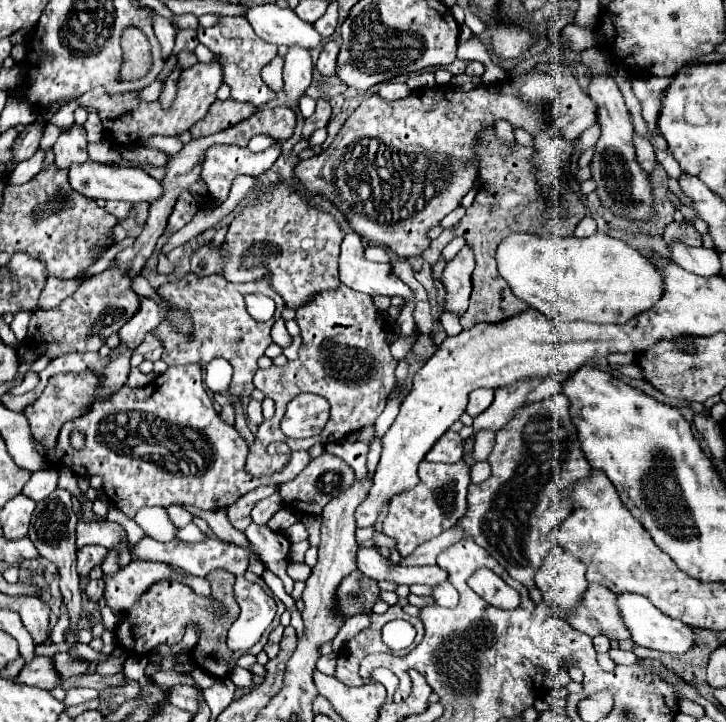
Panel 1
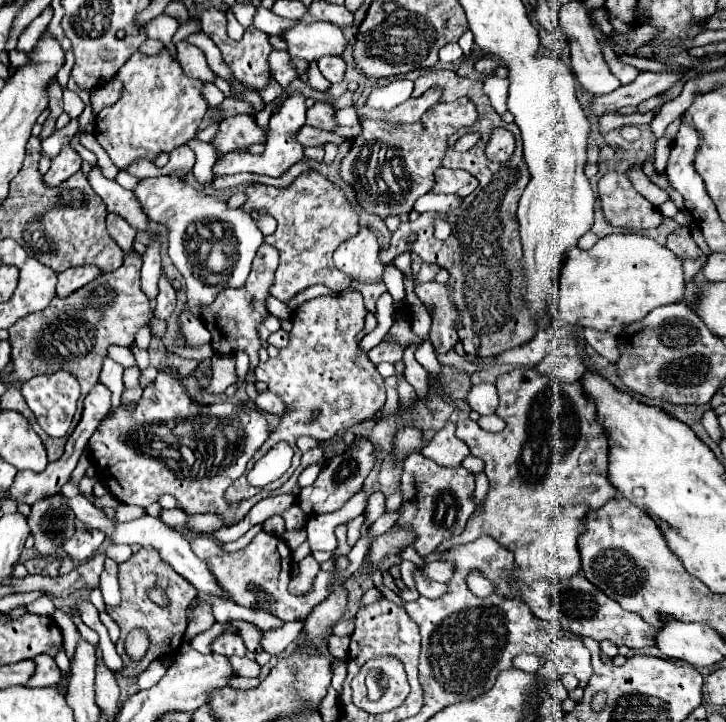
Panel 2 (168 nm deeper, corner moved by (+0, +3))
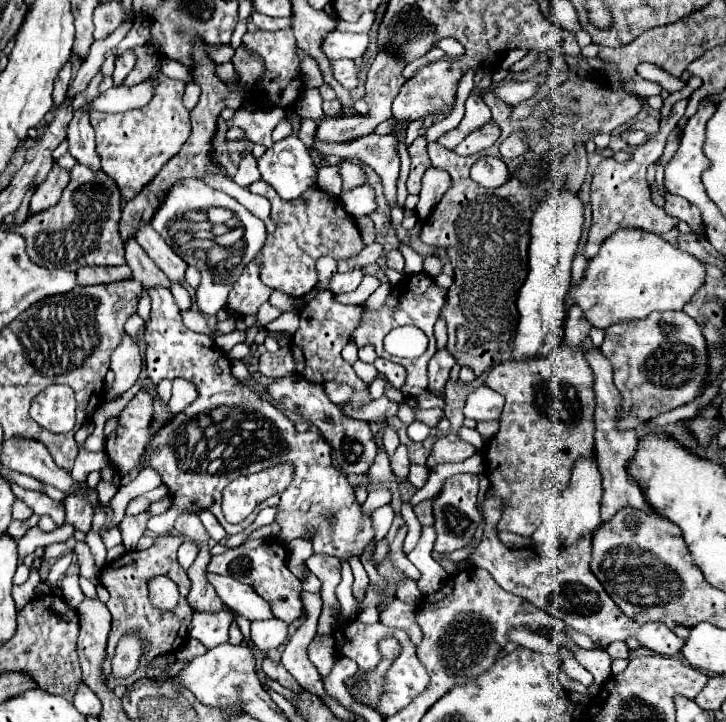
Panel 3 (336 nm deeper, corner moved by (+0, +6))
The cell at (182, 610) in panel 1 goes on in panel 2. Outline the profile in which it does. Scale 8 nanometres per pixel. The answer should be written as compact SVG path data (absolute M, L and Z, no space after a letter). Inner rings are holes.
M142 547L138 553L134 553L126 563L122 563L118 567L118 583L120 583L120 593L122 593L122 601L116 607L108 607L106 613L118 623L122 637L116 643L118 655L122 659L122 669L120 675L126 679L136 679L140 674L146 671L146 667L154 661L154 659L162 659L166 655L174 655L174 651L178 651L178 647L182 645L182 635L184 635L184 611L190 605L190 601L194 599L194 587L190 587L190 583L186 583L186 579L182 579L168 563L164 563L158 555L158 551L150 549L150 547ZM150 587L160 587L166 591L170 605L168 607L158 607L156 603L152 603L148 599L148 589ZM132 629L144 629L150 635L150 649L148 655L139 662L133 662L126 651L124 651L124 637L132 631Z

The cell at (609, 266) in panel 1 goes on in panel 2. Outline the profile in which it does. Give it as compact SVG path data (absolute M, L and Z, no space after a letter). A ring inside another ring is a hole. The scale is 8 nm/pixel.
M618 233L602 237L590 251L572 247L560 269L560 293L556 319L620 335L620 331L652 309L684 299L682 259L638 233Z

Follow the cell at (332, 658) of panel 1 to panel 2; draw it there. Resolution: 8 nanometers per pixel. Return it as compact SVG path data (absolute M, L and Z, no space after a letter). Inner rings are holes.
M335 659L332 665L331 685L337 691L337 704L342 690L342 685L347 676L347 664L341 660Z

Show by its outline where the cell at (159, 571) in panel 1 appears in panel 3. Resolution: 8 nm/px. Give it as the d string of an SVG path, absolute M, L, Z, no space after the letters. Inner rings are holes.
M118 528L104 530L100 536L102 536L102 542L104 542L104 546L106 546L106 548L110 548L110 546L116 546L116 544L122 543L122 538L120 538L120 532L118 532Z

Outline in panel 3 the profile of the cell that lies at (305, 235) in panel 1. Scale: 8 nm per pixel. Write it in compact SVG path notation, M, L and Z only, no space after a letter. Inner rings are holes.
M256 180L250 184L252 194L266 196L272 204L272 220L276 222L276 230L268 236L262 252L258 252L258 260L262 262L260 278L272 290L280 290L288 296L302 298L318 284L316 260L320 256L330 256L334 260L354 258L362 250L362 242L358 236L358 228L354 218L344 210L340 198L330 196L322 188L308 188L296 200L282 200L274 188L270 188L264 180Z

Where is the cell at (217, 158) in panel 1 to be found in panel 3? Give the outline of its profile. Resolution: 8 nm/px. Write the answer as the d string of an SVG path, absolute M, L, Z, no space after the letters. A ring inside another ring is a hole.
M296 132L286 136L280 142L274 142L260 158L258 158L258 170L262 174L262 180L268 182L284 200L298 198L306 188L316 186L316 166L308 154L308 148L298 138Z

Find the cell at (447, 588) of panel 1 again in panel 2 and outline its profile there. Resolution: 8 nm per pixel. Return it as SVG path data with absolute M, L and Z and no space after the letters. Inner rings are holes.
M414 569L412 573L414 577L414 583L416 583L416 589L420 591L420 595L424 597L440 597L442 593L446 593L446 583L438 583L438 581L430 581L428 577L422 575L420 569Z

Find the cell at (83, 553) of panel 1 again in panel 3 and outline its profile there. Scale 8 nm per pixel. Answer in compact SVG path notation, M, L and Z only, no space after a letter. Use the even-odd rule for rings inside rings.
M68 496L64 498L64 508L66 508L66 524L72 524L74 530L82 530L84 534L88 534L92 524L90 504L86 504L82 496Z

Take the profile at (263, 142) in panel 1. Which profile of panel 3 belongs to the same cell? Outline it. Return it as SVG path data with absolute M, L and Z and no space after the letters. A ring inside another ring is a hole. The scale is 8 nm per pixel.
M244 154L242 160L240 160L240 166L238 166L238 172L234 176L234 182L238 186L244 186L248 188L252 182L256 182L260 178L260 172L256 168L256 158L252 154Z

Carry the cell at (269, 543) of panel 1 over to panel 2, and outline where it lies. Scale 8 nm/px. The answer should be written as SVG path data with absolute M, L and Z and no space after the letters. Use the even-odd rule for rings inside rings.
M398 509L388 513L384 511L376 523L368 529L368 533L352 547L352 551L346 555L350 565L348 569L342 569L342 571L331 571L330 563L326 567L320 568L316 579L314 580L313 590L310 595L304 595L304 597L296 597L296 595L290 595L288 593L288 583L290 583L290 549L288 545L278 537L278 535L272 535L272 533L266 533L266 531L260 531L246 549L242 551L236 551L236 553L224 553L220 549L220 545L216 545L216 541L210 537L210 535L198 535L194 537L190 543L192 543L192 551L210 567L210 571L214 573L214 577L218 579L218 585L242 607L262 607L266 609L270 615L282 619L282 621L302 621L306 619L306 613L312 611L314 605L318 605L320 601L323 601L332 593L332 587L334 587L334 581L336 583L344 583L360 565L362 565L362 559L368 551L368 545L372 543L372 539L376 539L378 535L386 533L394 523L398 521Z

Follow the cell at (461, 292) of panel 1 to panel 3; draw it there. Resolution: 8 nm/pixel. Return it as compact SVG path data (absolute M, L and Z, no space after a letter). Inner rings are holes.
M448 348L436 350L436 354L432 356L432 360L430 360L430 364L428 364L428 380L430 380L428 390L432 390L432 392L442 392L454 364L456 364L456 360L454 360L454 356L448 352Z

